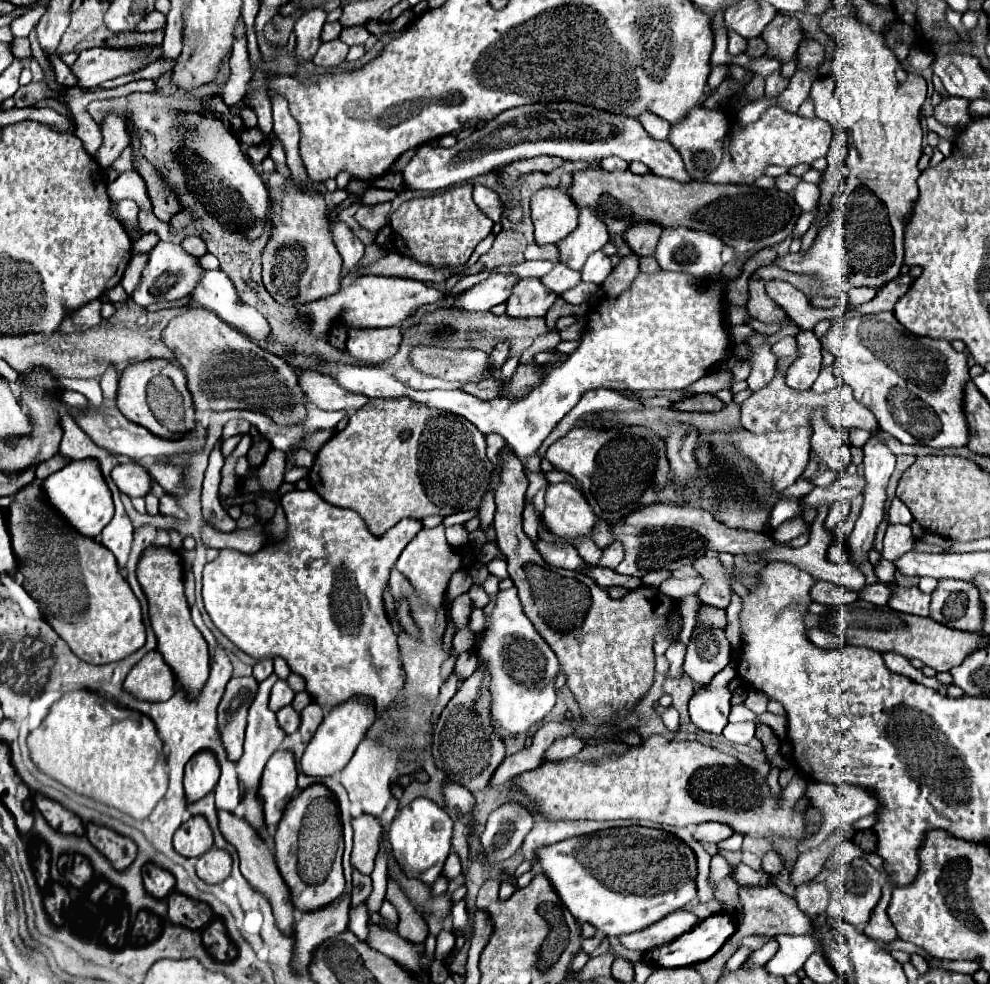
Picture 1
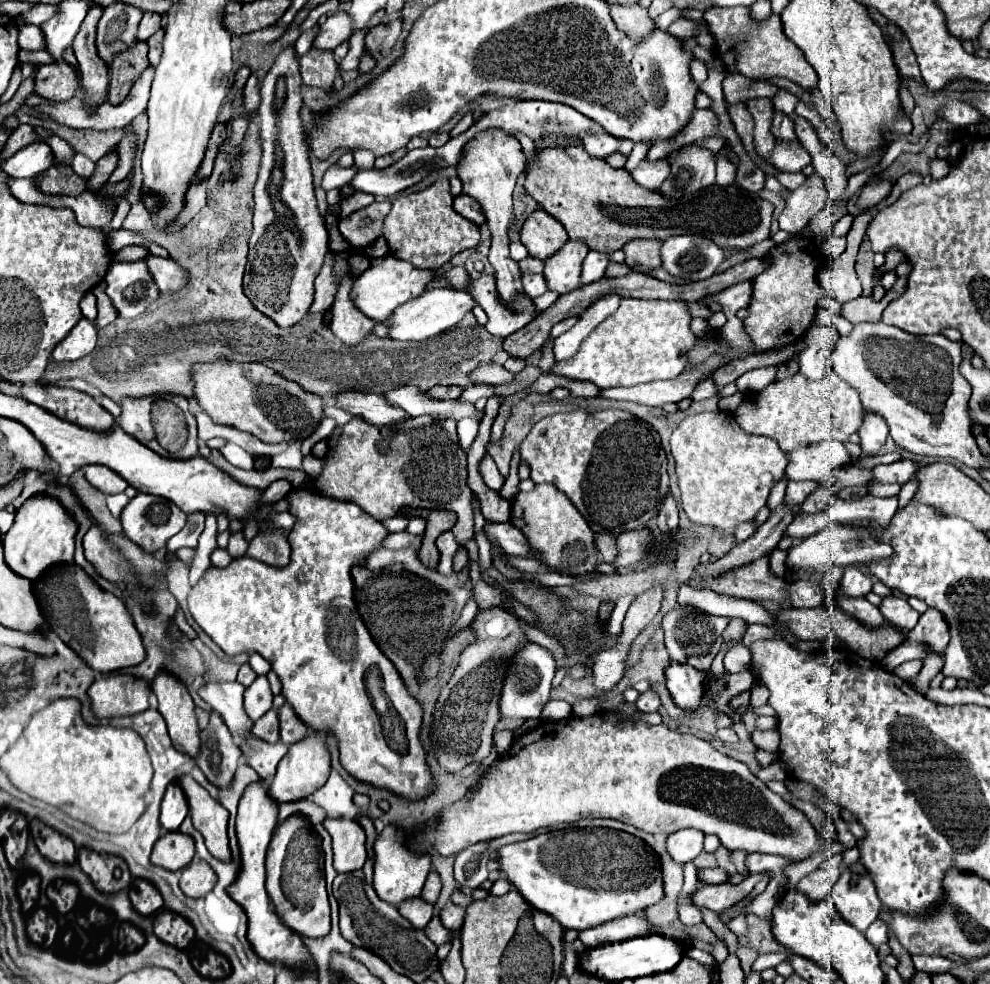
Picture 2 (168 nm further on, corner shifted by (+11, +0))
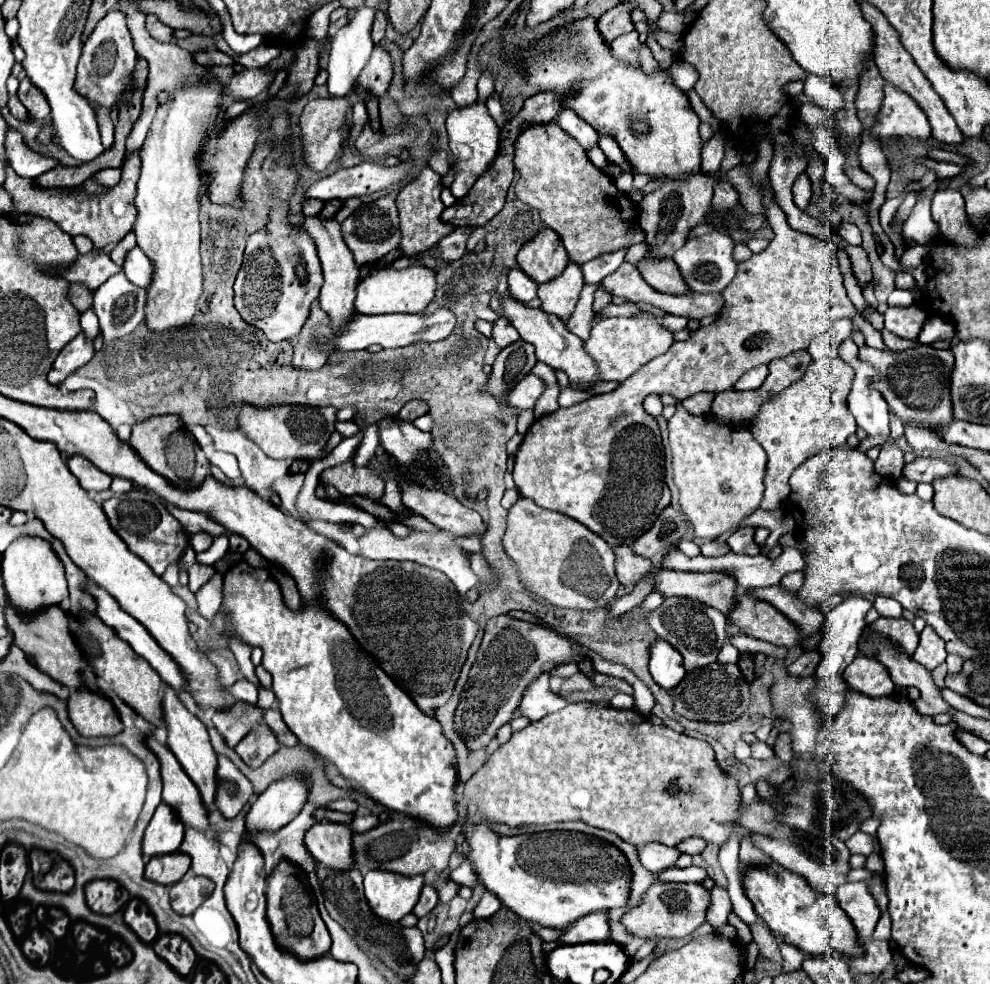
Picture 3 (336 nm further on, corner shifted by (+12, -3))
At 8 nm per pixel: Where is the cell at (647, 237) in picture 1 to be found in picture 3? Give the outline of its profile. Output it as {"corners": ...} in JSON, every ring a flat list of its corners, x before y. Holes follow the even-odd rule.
{"corners":[[670,257,644,259,636,267,638,267,640,275,644,277,644,281,660,293,672,293,672,295,690,293,676,263]]}

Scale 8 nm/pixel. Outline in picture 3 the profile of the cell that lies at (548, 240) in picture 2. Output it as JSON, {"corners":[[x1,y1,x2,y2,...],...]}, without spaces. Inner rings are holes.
{"corners":[[544,227,540,233,524,243,516,257,517,264,536,283,546,283,558,277,568,265,568,255,556,231]]}

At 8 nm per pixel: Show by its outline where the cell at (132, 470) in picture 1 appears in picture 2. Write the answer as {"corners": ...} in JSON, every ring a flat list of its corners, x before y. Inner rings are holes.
{"corners":[[85,466,83,468,83,474,87,478,87,482,101,490,103,494,119,494,123,492,129,484,125,484,125,480,121,476,117,476,113,470,105,468,105,466]]}

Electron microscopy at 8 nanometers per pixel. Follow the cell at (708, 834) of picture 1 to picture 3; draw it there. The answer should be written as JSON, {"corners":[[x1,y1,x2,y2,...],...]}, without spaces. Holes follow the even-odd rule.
{"corners":[[648,843,644,847,640,847,640,861,644,863,644,867,648,867,650,871,666,871,670,867,676,865,678,857,682,855,676,847,668,847,662,843]]}

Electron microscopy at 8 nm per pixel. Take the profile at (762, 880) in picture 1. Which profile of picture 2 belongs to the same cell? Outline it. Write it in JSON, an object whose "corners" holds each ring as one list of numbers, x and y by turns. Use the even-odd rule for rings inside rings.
{"corners":[[705,868,705,870,697,870,697,878,699,882,705,884,721,884,727,880,727,874,721,868]]}

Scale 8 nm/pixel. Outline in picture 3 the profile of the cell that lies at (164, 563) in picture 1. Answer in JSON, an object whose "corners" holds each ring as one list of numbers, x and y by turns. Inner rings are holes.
{"corners":[[168,689,162,699,162,711,164,711,162,719,164,719,166,731,168,731,168,749,176,755,176,759,182,765,182,769,186,771,186,775,198,787,204,805,206,807,212,805,214,793,216,793,216,753,210,745,204,723,184,707,184,703,178,699,176,691,172,691,172,689]]}

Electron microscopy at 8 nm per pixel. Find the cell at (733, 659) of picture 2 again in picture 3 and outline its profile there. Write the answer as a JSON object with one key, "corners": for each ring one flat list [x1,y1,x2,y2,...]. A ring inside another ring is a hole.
{"corners":[[726,643,726,645,722,647,720,655,718,655,718,661,720,661,720,663,734,663,734,665,738,665,738,661,740,661,740,651,738,651,736,647,732,647,730,643]]}

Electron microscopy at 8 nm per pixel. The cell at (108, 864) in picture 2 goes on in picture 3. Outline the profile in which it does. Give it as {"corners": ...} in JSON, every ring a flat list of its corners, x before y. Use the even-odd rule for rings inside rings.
{"corners":[[94,879,86,885,86,901,96,913,116,913,128,899,130,893,114,879]]}

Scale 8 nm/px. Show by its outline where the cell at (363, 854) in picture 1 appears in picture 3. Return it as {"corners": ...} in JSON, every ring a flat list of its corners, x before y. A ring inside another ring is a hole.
{"corners":[[316,823,308,829,304,845,314,855,316,861,330,869,350,869,354,867,354,847,352,829,342,823]]}

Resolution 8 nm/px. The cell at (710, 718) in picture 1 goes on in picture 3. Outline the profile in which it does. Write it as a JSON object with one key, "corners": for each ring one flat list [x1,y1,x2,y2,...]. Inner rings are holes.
{"corners":[[658,639,650,649,650,673,660,687,672,691,684,679,686,669,682,665,680,653]]}

